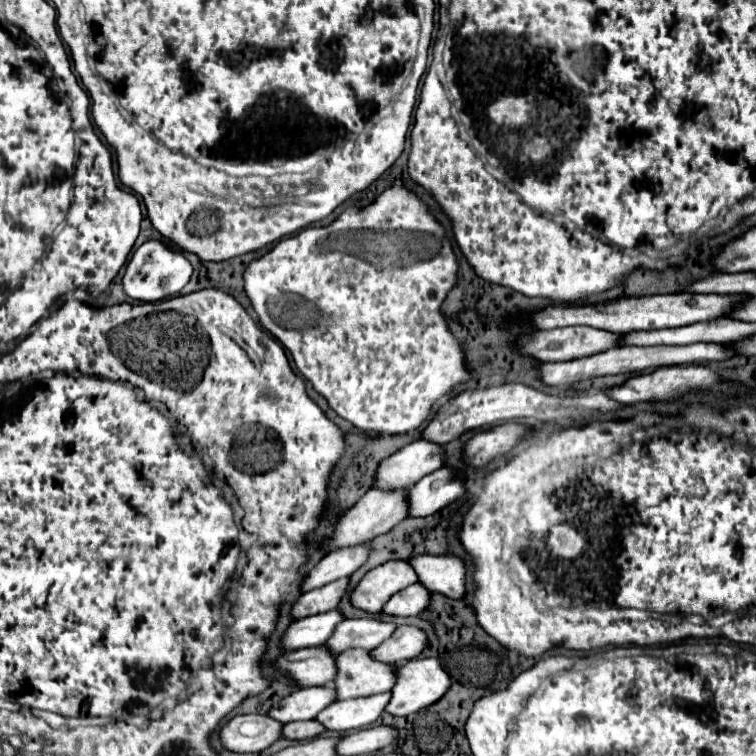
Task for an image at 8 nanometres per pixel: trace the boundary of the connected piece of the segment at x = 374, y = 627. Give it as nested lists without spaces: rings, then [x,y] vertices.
[[[343,620],[341,624],[335,626],[333,636],[325,642],[329,648],[331,656],[337,656],[349,648],[377,648],[383,640],[387,640],[397,626],[389,622],[379,622],[379,620]]]

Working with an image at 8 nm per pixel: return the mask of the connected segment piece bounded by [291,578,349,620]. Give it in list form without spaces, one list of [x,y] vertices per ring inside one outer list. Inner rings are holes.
[[[349,578],[335,580],[331,584],[325,584],[317,590],[311,590],[307,594],[301,594],[293,604],[291,604],[291,618],[301,620],[313,614],[323,614],[329,610],[335,610],[341,596],[349,588]]]

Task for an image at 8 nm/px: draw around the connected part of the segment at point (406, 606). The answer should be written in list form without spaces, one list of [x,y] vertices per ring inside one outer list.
[[[411,584],[403,590],[399,590],[395,596],[389,598],[389,602],[381,608],[381,614],[387,616],[417,616],[419,612],[423,612],[429,604],[431,592],[427,594],[425,588],[421,588],[419,584]]]

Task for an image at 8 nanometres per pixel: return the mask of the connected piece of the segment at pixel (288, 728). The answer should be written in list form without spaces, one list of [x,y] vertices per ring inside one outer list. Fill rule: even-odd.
[[[303,720],[303,722],[293,722],[293,724],[285,724],[281,736],[289,738],[289,740],[311,740],[317,738],[325,732],[325,728],[321,728],[321,724],[317,724],[315,720]]]

